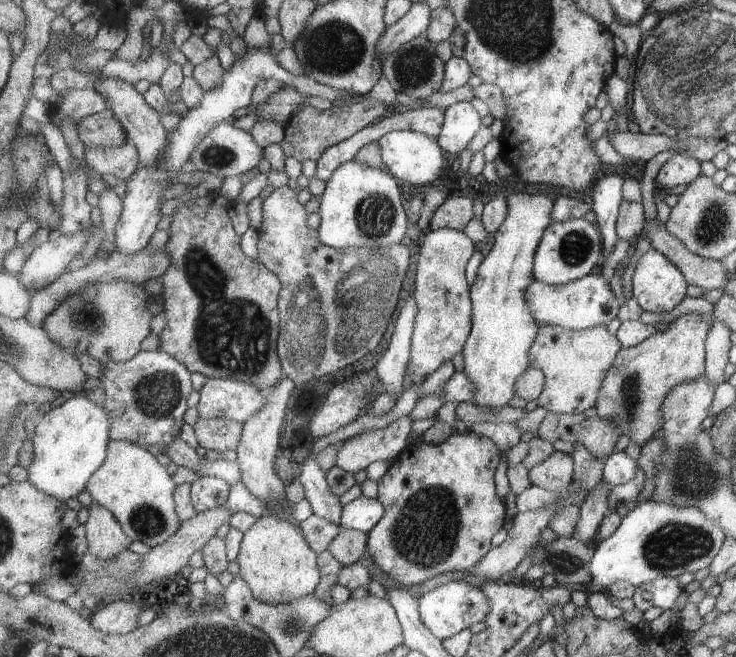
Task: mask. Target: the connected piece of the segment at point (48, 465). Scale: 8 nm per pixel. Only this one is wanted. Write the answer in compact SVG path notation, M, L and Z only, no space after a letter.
M83 393L74 394L60 406L45 414L33 436L36 457L27 468L27 480L37 490L66 501L77 498L87 489L89 479L104 465L108 457L108 444L111 440L111 421L103 404L84 398Z

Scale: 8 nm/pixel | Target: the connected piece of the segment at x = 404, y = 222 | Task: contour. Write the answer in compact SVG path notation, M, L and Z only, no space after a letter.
M351 160L341 164L326 183L319 212L322 224L318 228L319 238L325 246L377 249L403 242L409 228L409 216L403 208L403 192L397 178L383 169Z

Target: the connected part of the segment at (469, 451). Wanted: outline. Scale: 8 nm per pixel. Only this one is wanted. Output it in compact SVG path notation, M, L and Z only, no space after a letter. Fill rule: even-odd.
M468 431L467 433L455 432L451 434L442 443L432 444L416 440L408 445L408 448L396 458L390 466L389 472L378 482L379 496L378 499L385 506L385 516L383 520L371 530L368 534L368 554L373 556L373 560L377 563L390 577L393 577L398 583L406 587L412 587L429 579L440 576L447 572L466 572L472 569L485 555L494 547L491 545L491 538L504 528L505 524L505 503L504 499L497 492L496 472L497 467L501 464L502 453L499 450L496 442L489 437L483 437L475 432Z

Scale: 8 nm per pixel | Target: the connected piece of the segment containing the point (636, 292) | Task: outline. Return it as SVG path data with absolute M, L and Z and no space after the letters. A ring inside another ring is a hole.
M651 249L637 261L632 276L633 296L637 298L644 311L671 312L687 296L689 283L676 263L671 262L661 251Z

